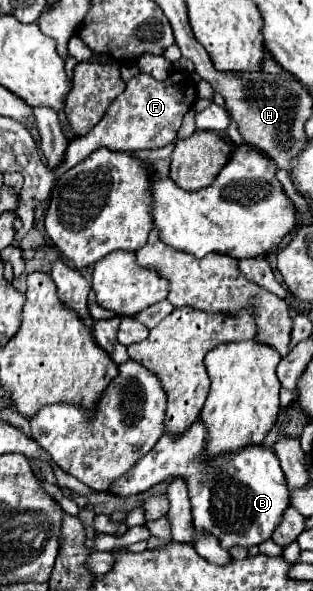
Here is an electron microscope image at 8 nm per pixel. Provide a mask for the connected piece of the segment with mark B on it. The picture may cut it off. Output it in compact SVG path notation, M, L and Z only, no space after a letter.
M195 426L181 438L163 436L127 474L115 478L109 486L109 494L129 498L141 494L151 486L167 478L183 478L189 488L189 500L193 506L193 524L205 534L213 534L221 548L233 546L251 548L269 540L283 520L289 508L289 490L275 454L263 446L249 446L237 454L221 454L207 460L205 452L205 426Z

